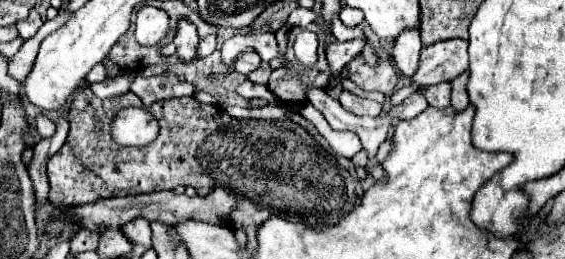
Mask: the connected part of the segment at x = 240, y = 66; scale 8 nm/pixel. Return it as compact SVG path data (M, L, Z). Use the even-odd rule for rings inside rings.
M243 52L243 54L237 56L237 60L235 60L235 70L237 70L239 74L249 74L249 72L257 70L259 64L261 64L261 58L259 58L257 52Z

